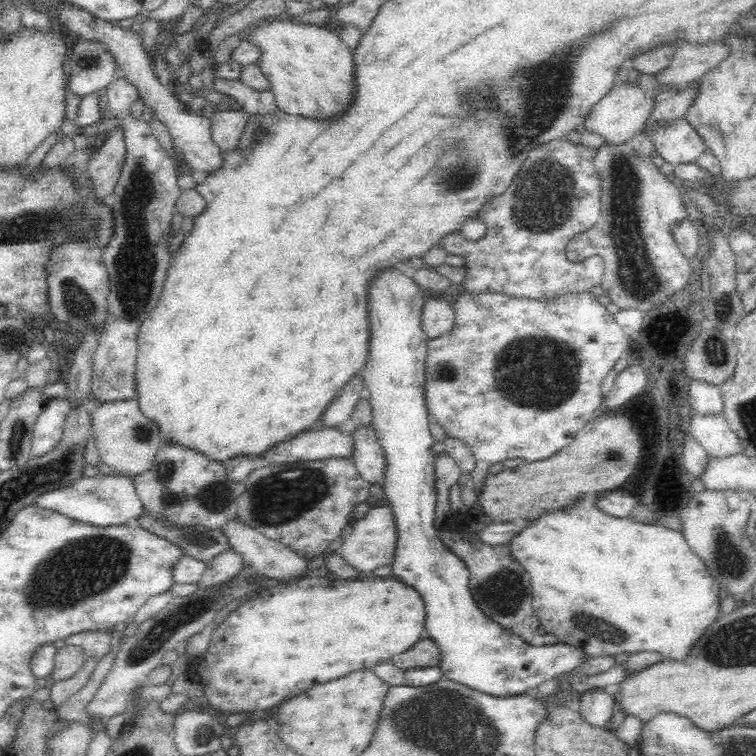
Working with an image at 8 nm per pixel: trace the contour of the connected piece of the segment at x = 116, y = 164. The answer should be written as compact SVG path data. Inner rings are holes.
M123 126L112 131L102 142L102 146L89 157L87 174L97 192L106 196L113 193L128 158L126 131Z

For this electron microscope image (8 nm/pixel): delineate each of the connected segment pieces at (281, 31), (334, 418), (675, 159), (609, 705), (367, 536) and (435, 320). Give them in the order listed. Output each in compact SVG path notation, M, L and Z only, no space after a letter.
M272 22L249 38L260 43L264 56L258 60L261 71L271 82L275 104L280 111L320 123L329 123L349 113L358 100L354 50L338 34L318 26L299 26L292 22Z
M356 373L340 390L321 416L324 426L348 426L350 416L362 398L362 377Z
M685 117L657 126L650 137L655 149L672 166L694 162L706 148L704 139Z
M592 691L581 696L577 712L582 721L588 724L606 729L606 731L617 736L617 728L610 726L610 720L614 716L616 701L612 691Z
M387 504L370 508L363 519L352 525L352 532L338 541L336 549L354 571L359 575L369 576L372 571L393 562L396 542L396 527Z
M428 295L422 310L421 323L429 339L442 336L452 330L455 323L454 306L448 303L448 297Z

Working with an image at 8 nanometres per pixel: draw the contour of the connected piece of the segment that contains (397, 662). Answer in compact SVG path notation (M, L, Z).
M424 637L411 650L394 655L390 660L392 661L392 665L406 672L410 669L438 667L441 656L436 644L431 639Z

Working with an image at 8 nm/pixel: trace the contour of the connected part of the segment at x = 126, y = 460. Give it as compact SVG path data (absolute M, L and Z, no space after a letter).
M135 398L102 402L97 407L93 407L90 415L90 432L95 437L99 460L108 464L116 472L130 477L150 470L163 441L154 422L140 412Z

